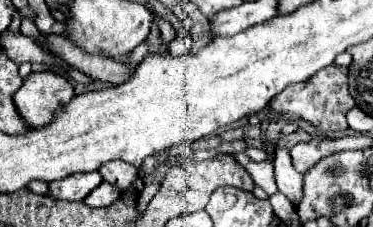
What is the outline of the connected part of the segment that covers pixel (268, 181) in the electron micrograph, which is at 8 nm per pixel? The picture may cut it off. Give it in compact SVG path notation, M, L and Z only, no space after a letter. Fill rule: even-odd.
M235 156L235 158L247 172L251 172L253 182L259 188L263 188L267 192L267 196L273 196L277 192L275 178L273 178L273 164L271 162L253 162L249 156Z

